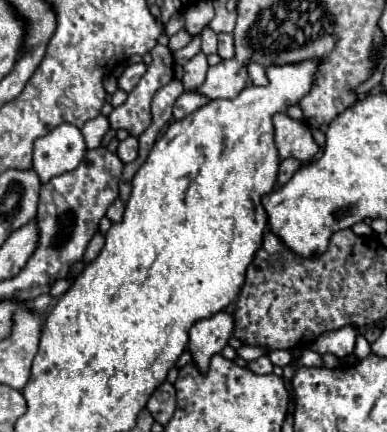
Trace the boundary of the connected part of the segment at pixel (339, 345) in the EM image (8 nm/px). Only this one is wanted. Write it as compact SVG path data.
M342 327L342 331L328 331L326 335L320 335L316 343L310 347L318 353L334 353L338 359L348 357L354 351L358 331L354 327Z

